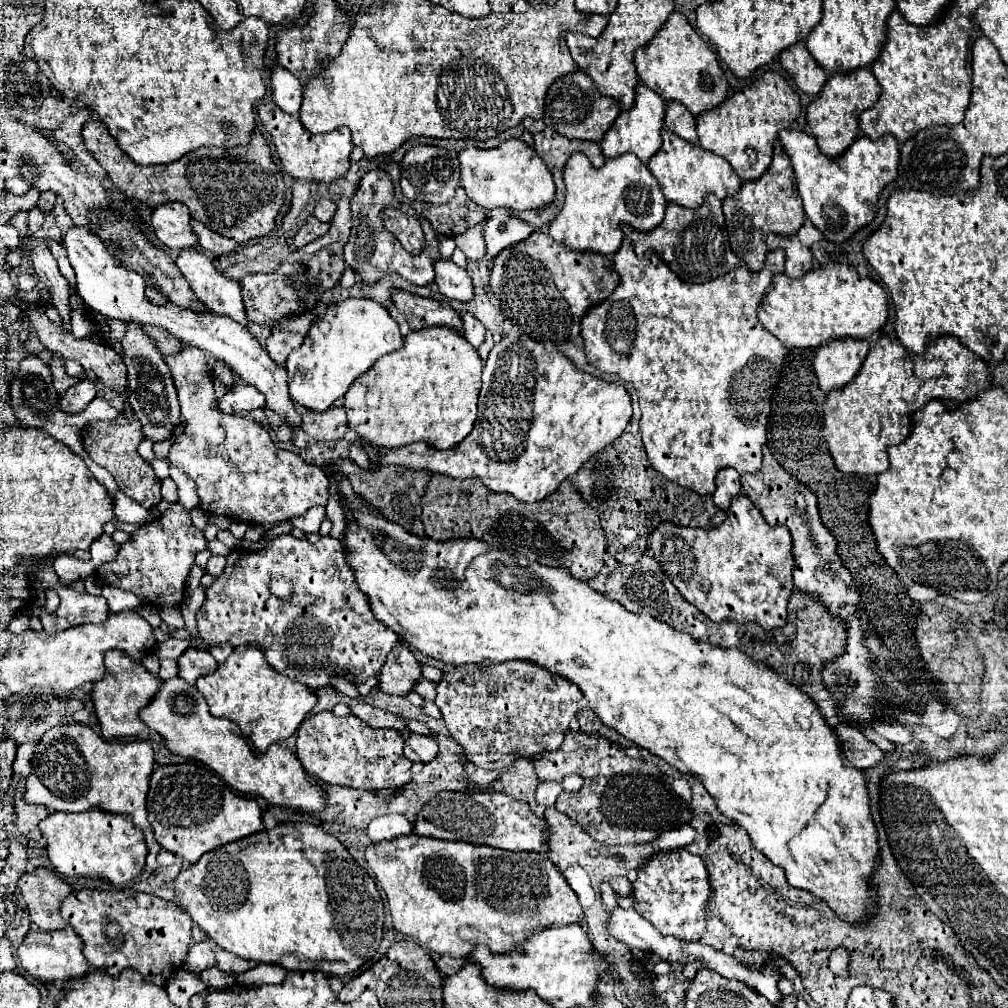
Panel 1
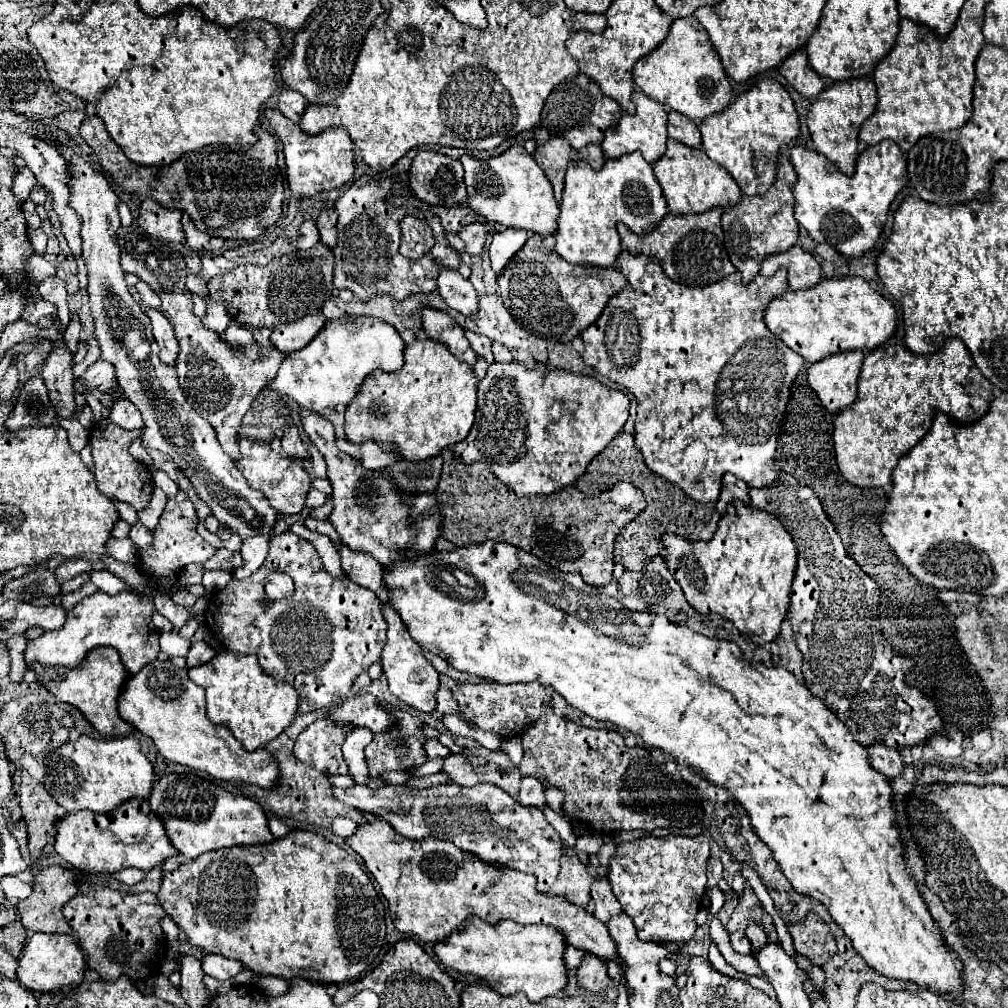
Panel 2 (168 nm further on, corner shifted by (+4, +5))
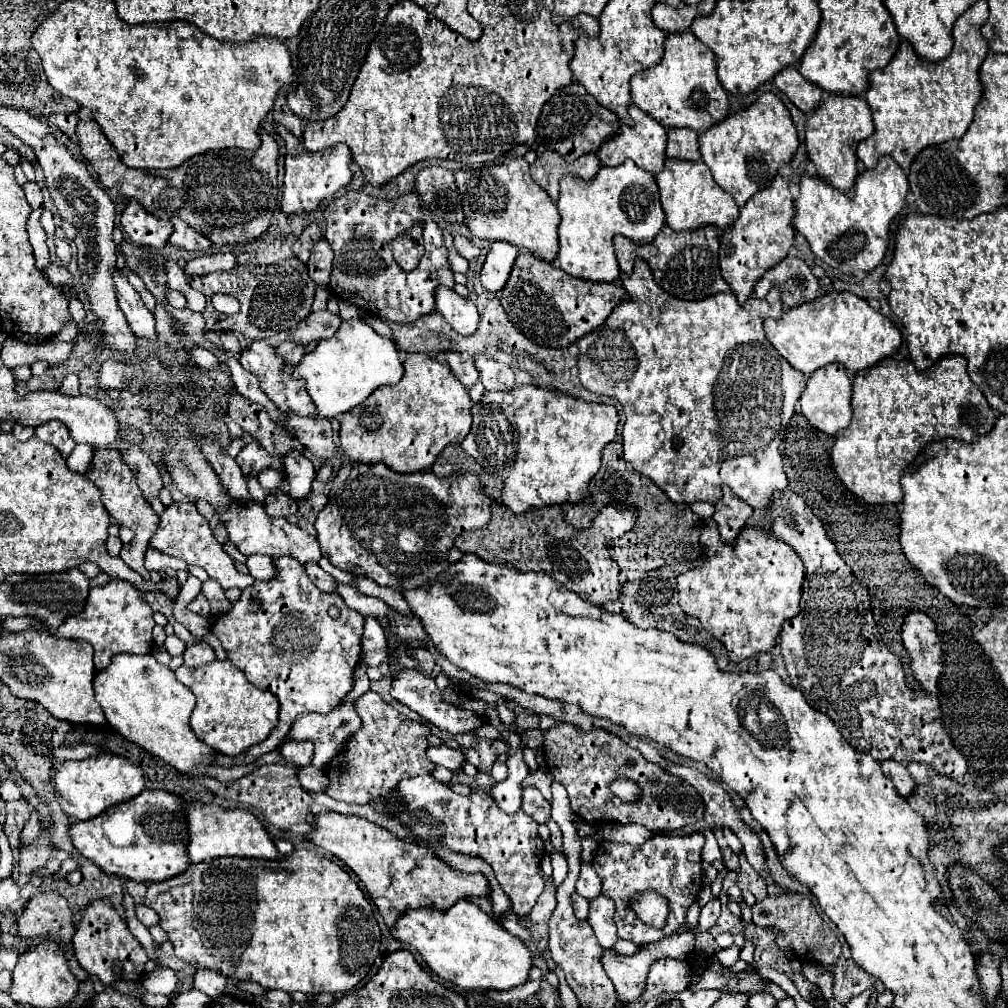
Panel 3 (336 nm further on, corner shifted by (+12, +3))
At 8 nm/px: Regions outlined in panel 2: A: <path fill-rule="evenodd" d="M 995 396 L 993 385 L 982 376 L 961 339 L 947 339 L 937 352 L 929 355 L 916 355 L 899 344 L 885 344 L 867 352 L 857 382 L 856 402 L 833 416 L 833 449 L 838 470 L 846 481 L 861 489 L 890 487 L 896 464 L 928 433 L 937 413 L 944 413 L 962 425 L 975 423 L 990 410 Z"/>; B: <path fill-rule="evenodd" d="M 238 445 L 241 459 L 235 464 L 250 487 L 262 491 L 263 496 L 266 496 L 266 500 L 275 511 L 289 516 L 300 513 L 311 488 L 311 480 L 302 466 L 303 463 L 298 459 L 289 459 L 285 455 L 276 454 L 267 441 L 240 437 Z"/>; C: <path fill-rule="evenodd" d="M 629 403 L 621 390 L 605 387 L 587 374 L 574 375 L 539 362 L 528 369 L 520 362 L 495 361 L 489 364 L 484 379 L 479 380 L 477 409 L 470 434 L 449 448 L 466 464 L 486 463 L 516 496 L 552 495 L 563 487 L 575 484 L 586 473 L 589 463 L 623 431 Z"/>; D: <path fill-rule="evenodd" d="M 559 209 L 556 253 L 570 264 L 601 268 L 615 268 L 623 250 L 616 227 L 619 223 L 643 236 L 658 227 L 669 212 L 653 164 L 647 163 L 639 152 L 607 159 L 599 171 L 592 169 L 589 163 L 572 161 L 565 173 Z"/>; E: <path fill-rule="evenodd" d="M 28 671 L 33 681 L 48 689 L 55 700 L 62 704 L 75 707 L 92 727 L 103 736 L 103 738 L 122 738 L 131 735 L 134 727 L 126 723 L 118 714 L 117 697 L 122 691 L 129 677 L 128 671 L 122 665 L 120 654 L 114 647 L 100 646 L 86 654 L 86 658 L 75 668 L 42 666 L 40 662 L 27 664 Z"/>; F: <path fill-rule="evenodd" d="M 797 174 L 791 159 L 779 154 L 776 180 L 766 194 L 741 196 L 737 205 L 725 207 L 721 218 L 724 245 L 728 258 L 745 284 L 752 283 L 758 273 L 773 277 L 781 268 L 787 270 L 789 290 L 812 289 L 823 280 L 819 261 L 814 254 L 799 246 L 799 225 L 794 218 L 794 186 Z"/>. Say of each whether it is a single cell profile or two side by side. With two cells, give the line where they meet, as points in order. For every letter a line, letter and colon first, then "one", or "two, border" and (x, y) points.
A: one
B: one
C: one
D: one
E: one
F: two, border (798, 243), (786, 250), (769, 254), (760, 263), (759, 272)

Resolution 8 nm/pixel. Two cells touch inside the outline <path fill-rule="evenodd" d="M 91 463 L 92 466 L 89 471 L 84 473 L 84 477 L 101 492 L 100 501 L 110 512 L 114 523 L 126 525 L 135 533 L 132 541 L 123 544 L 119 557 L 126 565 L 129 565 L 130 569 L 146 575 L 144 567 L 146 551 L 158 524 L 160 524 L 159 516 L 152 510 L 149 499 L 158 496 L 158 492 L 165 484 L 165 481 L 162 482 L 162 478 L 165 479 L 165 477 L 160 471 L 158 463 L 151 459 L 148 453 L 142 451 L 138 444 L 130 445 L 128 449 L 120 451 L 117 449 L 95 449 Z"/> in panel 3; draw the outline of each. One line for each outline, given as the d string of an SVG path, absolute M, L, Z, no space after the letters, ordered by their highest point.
M130 445L128 449L119 451L122 461L130 466L136 476L138 487L142 490L142 495L146 500L158 496L158 492L163 488L165 479L158 467L158 463L151 459L148 453L142 451L141 446Z
M95 449L91 463L92 466L89 471L84 473L84 477L101 492L100 501L110 512L114 523L126 525L135 533L132 541L123 544L119 557L123 559L126 565L129 565L130 569L146 575L144 567L146 551L152 536L158 528L158 524L160 524L159 516L152 510L149 500L146 500L142 495L142 490L138 487L134 472L130 469L130 466L122 461L117 449Z

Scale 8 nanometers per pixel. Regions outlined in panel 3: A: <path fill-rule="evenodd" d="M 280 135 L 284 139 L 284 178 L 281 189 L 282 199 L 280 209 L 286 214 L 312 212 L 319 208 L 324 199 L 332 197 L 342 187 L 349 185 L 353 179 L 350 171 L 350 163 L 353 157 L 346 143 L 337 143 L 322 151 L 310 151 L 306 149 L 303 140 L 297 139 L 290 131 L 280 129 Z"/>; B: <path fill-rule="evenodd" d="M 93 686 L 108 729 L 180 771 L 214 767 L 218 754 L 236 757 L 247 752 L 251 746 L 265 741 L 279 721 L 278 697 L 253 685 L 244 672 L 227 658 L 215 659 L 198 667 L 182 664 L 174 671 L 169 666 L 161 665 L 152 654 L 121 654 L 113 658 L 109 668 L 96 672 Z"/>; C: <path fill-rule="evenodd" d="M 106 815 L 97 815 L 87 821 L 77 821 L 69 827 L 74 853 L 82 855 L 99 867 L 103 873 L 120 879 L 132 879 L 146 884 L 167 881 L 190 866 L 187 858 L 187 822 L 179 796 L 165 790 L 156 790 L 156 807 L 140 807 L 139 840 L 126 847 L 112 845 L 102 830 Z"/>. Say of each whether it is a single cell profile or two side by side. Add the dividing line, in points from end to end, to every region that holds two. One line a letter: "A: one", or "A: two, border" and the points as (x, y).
A: one
B: two, border (174, 671), (175, 676), (195, 697), (195, 703), (189, 716), (191, 730), (218, 753)
C: one

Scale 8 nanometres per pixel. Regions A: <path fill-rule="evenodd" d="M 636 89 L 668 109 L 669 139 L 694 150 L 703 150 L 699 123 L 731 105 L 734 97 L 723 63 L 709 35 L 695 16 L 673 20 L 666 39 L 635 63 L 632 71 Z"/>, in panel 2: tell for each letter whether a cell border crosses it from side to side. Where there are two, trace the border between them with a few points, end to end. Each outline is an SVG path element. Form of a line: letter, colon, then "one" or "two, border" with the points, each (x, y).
A: two, border (668, 110), (672, 109), (681, 112), (698, 124)

